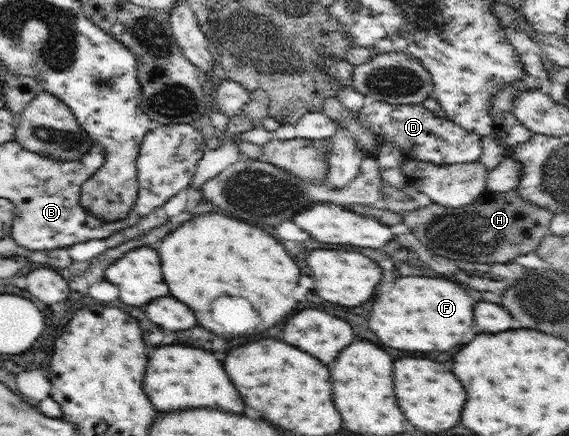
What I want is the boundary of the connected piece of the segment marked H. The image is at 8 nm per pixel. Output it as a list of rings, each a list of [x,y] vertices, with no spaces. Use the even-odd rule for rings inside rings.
[[[512,189],[509,191],[486,190],[474,202],[450,208],[432,202],[403,215],[403,225],[422,240],[438,256],[444,250],[454,250],[454,260],[468,260],[470,263],[494,264],[512,261],[518,254],[536,250],[549,233],[553,212],[532,204]]]

